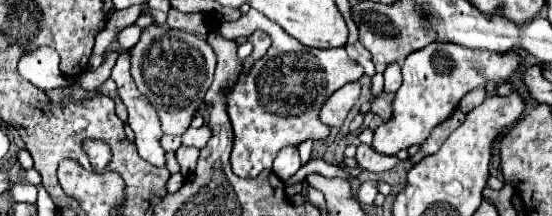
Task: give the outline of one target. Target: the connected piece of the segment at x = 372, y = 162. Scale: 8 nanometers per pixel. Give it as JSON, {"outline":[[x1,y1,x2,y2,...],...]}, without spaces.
{"outline":[[359,144,359,148,357,148,357,162,359,162,359,166,363,170,371,172,385,172,385,170,391,170,397,164,401,164,401,160,397,156,381,154,381,152,373,150,367,144]]}

